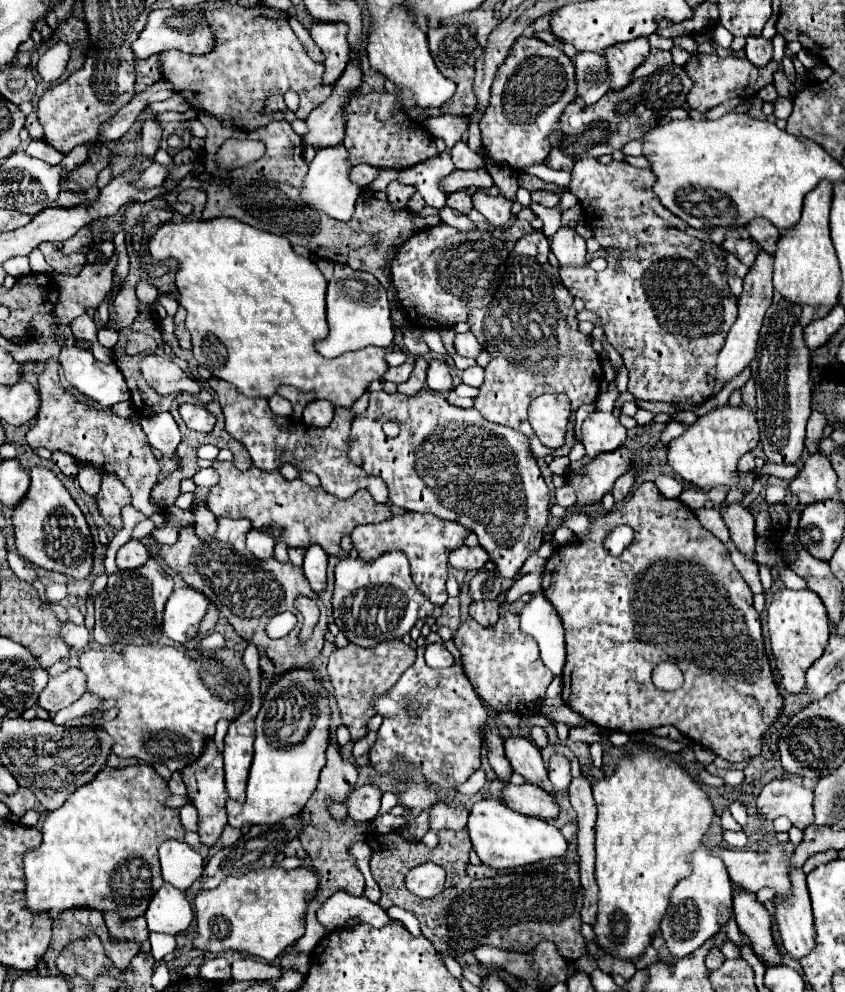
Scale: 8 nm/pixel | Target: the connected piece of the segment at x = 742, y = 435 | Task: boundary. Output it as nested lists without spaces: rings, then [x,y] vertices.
[[[720,406],[706,416],[700,416],[694,424],[686,426],[684,434],[668,444],[668,464],[684,482],[690,482],[702,490],[716,486],[736,488],[736,464],[740,456],[756,448],[758,440],[758,422],[752,410],[748,410],[746,406]]]

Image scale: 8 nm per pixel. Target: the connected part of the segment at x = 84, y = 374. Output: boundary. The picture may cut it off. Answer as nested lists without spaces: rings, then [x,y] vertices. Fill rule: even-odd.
[[[66,346],[62,348],[58,360],[64,368],[66,380],[78,392],[100,402],[102,408],[130,400],[126,380],[118,366],[98,362],[90,350],[80,346]]]

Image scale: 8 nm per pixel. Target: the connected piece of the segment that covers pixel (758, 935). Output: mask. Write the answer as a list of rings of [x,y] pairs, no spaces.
[[[742,890],[734,892],[734,920],[742,934],[750,938],[750,946],[754,954],[766,966],[780,966],[782,956],[774,944],[772,936],[772,918],[764,904],[758,902],[756,894],[746,894]]]

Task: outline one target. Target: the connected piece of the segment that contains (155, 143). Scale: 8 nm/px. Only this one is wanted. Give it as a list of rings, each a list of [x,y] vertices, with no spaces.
[[[146,118],[142,124],[142,154],[152,158],[160,146],[162,128],[154,118]]]

